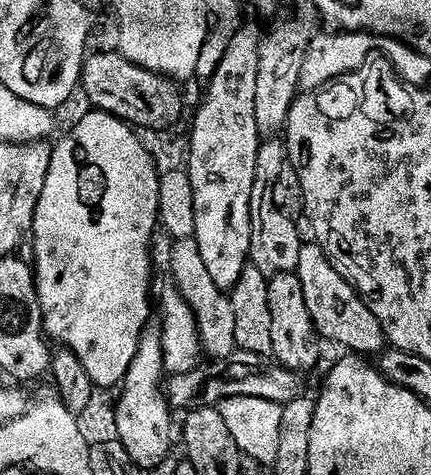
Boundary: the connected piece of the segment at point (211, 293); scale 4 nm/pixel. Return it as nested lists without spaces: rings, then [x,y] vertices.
[[[195,237],[174,239],[171,246],[171,274],[175,277],[173,286],[188,302],[189,308],[195,313],[199,338],[203,344],[206,357],[211,360],[230,358],[237,350],[235,345],[235,313],[231,307],[231,299],[213,282],[209,276],[209,268],[205,268],[205,259],[201,256],[201,248]]]

